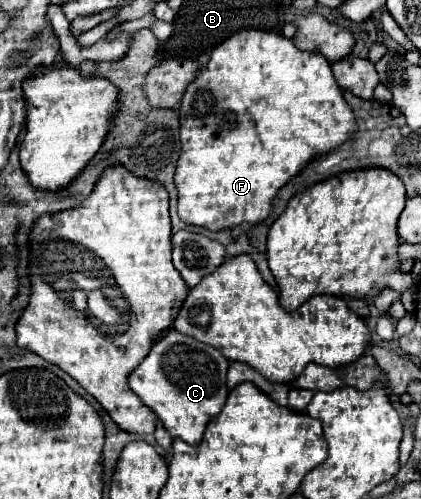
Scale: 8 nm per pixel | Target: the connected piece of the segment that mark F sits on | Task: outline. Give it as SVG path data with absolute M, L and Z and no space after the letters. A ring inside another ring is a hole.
M241 30L241 32L233 34L231 38L227 38L223 44L219 44L211 52L209 64L201 70L197 80L191 82L191 86L187 86L187 90L183 94L181 110L179 110L179 124L181 124L181 146L183 146L179 162L177 162L177 172L175 172L175 184L179 190L179 218L187 224L203 226L211 232L219 232L219 230L239 226L243 222L249 222L249 224L263 222L273 212L273 200L275 200L277 192L287 182L291 182L313 158L335 150L337 146L341 146L343 142L347 142L351 138L351 134L355 130L355 116L343 98L343 90L335 82L331 64L321 54L297 50L293 40L289 40L281 34L275 34L275 32Z

